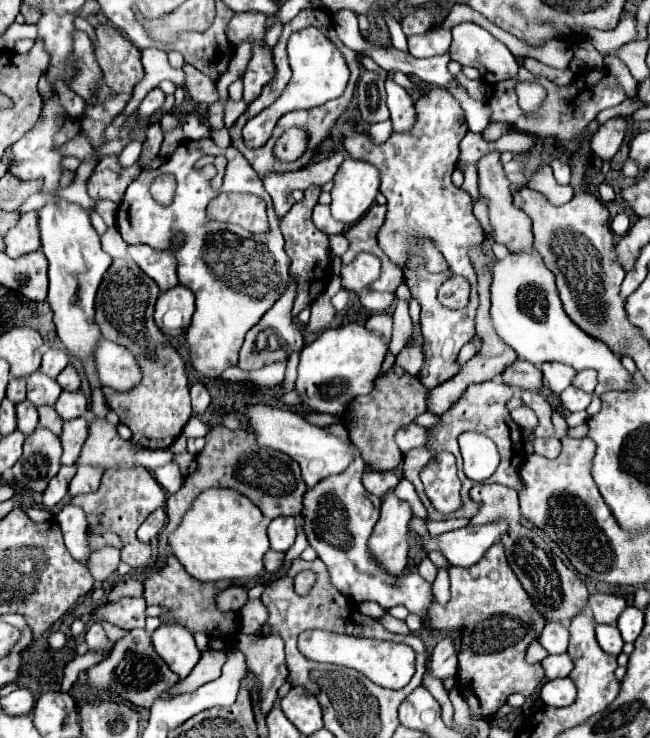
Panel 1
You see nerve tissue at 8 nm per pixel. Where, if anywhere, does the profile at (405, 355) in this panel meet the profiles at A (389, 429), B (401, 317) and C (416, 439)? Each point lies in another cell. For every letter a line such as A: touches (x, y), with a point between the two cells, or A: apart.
A: touches (405, 369)
B: touches (403, 347)
C: apart

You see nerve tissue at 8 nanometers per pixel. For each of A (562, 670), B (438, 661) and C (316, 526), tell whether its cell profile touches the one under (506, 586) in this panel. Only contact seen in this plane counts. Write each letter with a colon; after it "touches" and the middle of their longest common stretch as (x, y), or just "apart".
A: touches (544, 669)
B: touches (457, 663)
C: touches (427, 607)

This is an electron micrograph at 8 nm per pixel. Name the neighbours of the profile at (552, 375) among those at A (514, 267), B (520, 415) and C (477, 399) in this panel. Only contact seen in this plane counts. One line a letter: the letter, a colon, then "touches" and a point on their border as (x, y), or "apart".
A: touches (560, 363)
B: apart
C: apart

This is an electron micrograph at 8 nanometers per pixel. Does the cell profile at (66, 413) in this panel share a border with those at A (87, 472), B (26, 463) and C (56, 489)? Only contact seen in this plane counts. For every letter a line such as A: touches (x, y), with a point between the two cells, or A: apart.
A: apart
B: apart
C: apart

